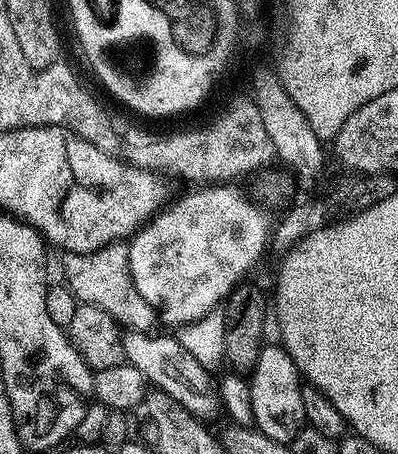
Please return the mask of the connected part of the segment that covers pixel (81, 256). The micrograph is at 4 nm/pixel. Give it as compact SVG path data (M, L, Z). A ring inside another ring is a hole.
M114 243L105 245L102 249L97 249L93 253L65 253L63 259L65 259L64 284L74 294L78 302L94 305L95 307L103 307L103 311L111 314L118 323L125 326L128 330L149 331L153 329L153 324L158 324L159 314L157 310L151 307L151 303L147 303L147 299L143 299L143 295L139 293L133 282L133 276L129 273L128 244Z

